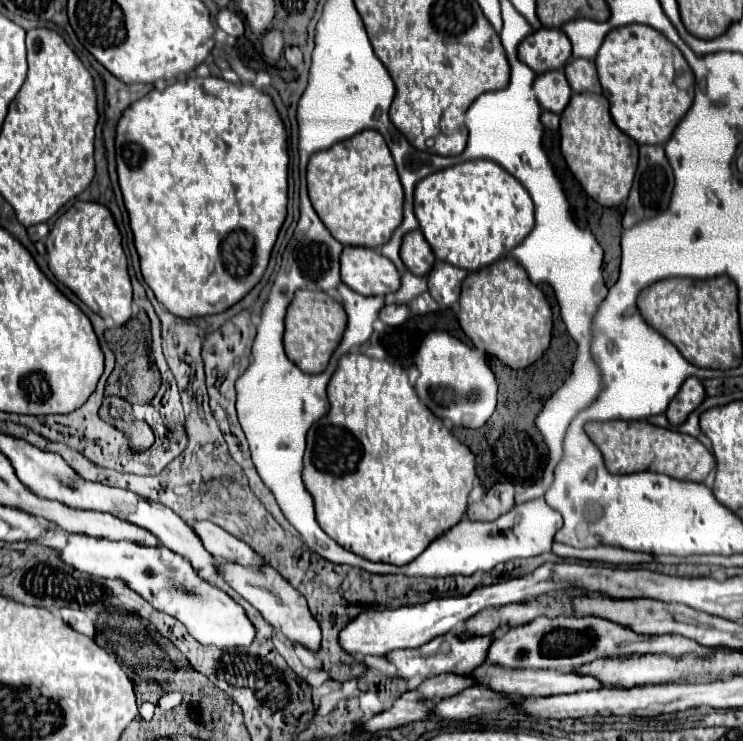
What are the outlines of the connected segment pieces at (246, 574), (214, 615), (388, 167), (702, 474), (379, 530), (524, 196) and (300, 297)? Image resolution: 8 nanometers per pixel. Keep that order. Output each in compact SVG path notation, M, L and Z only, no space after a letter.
M221 561L221 573L223 573L225 581L241 597L245 597L265 617L265 621L269 621L287 641L299 643L309 651L319 651L321 629L319 629L317 619L309 613L305 597L301 593L297 593L297 589L293 589L289 585L289 581L285 581L275 569L271 569L269 565L265 565L265 569L249 569L249 567L243 567L237 563Z
M69 535L69 543L61 551L61 559L79 571L105 579L125 581L127 587L139 593L157 611L179 619L203 645L217 645L221 649L239 645L247 647L255 639L255 627L245 615L245 609L237 605L227 593L203 581L189 565L189 561L165 549L163 545L141 547L131 541L107 541L87 535Z
M361 131L327 151L315 153L307 167L307 187L317 215L343 245L381 247L403 221L403 185L379 131Z
M609 421L609 423L587 423L587 435L601 449L609 473L637 473L653 471L665 473L681 481L701 483L715 467L713 453L695 437L653 425L649 421Z
M349 353L345 357L341 357L339 367L335 371L335 375L329 381L329 403L331 403L331 411L319 419L307 433L307 451L305 451L305 459L303 459L303 481L307 491L313 495L315 499L315 513L317 513L317 521L321 525L321 529L335 539L339 545L343 545L345 549L369 559L369 561L383 561L383 563L393 563L393 565L405 565L411 563L417 555L421 555L429 543L433 539L437 539L441 533L445 533L447 529L451 529L453 525L457 525L465 511L467 511L467 497L473 489L473 481L477 477L477 469L475 469L475 455L469 451L467 445L463 445L445 425L443 421L429 413L429 409L425 409L425 405L421 405L413 385L409 383L407 371L401 365L389 363L389 361L379 361L379 359L371 359L363 353Z
M489 159L465 161L419 181L415 189L415 215L435 257L467 271L487 267L509 253L535 225L529 191Z
M299 289L295 293L293 303L287 309L285 319L287 319L285 321L285 351L287 351L287 357L305 373L321 373L321 371L325 371L325 367L329 365L329 359L333 355L333 349L337 349L337 345L341 343L341 333L345 331L345 309L341 309L341 303L337 299L333 299L325 291Z

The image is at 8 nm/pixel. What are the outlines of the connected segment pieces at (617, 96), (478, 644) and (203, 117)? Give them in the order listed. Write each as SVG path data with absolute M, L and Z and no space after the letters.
M625 25L625 27L613 29L605 37L595 57L595 63L597 63L603 95L609 99L609 105L611 105L611 117L615 125L641 145L645 143L665 145L671 139L679 121L685 117L685 113L693 105L693 97L695 97L695 75L689 71L689 65L681 55L681 51L671 41L667 41L659 31L653 31L653 27L649 25Z
M447 633L441 637L435 637L433 641L429 641L423 647L387 653L385 659L387 659L387 663L391 663L395 667L395 673L391 677L399 677L399 679L413 679L417 675L431 677L431 675L441 675L441 673L465 675L465 673L471 673L477 665L485 663L489 641L493 641L493 637L473 637L467 641L459 641L457 633Z
M189 77L185 81L169 85L163 91L153 89L143 99L135 101L129 109L125 109L117 125L115 147L117 147L119 185L125 199L125 207L129 211L135 247L141 259L141 273L145 283L153 289L157 301L165 305L169 313L183 319L223 313L235 303L239 303L261 281L269 265L269 257L277 241L277 235L281 231L281 225L287 217L287 169L289 169L287 131L279 111L273 105L273 99L251 83L229 83L221 77Z

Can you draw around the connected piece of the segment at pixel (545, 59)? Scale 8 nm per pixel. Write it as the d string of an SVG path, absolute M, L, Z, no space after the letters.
M539 29L519 45L519 59L535 73L563 69L571 59L571 41L561 29Z

